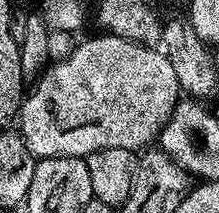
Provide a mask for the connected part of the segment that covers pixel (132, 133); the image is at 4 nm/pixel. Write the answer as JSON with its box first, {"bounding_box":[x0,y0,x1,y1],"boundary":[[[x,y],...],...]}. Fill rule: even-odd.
{"bounding_box":[19,35,182,159],"boundary":[[[108,35],[96,36],[87,38],[82,45],[81,42],[74,44],[70,57],[50,64],[36,80],[37,87],[22,100],[19,132],[38,159],[86,158],[95,151],[107,151],[107,147],[144,150],[160,138],[165,125],[172,119],[177,102],[182,100],[179,79],[175,79],[175,71],[171,71],[171,59],[167,59],[160,48]]]}

